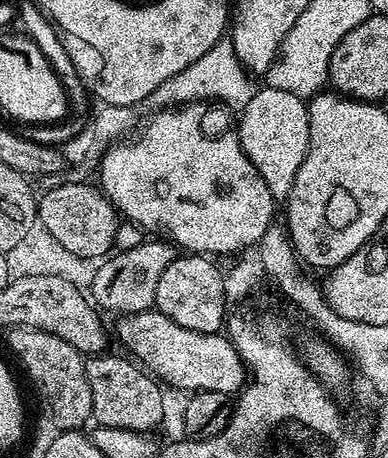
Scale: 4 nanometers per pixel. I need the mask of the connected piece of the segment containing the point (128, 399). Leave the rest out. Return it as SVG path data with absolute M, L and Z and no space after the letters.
M111 354L93 355L85 362L89 389L93 393L91 414L94 422L100 427L124 427L130 431L150 432L155 429L151 427L157 426L163 419L164 388L138 362Z

